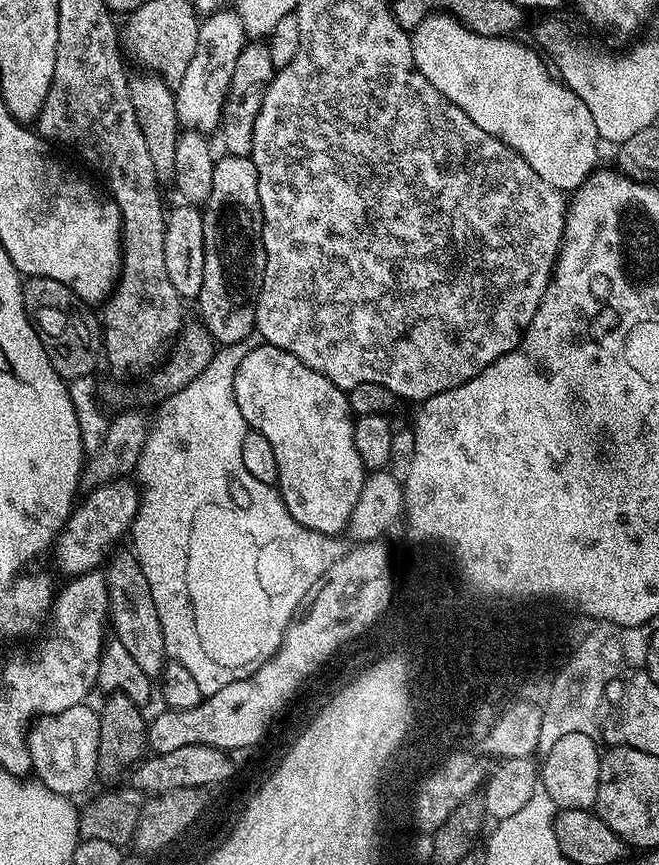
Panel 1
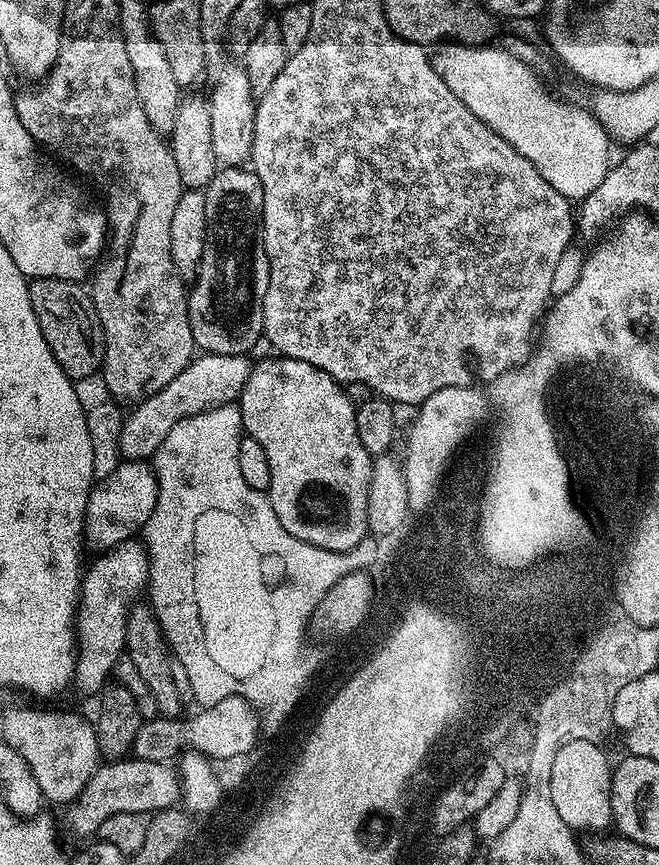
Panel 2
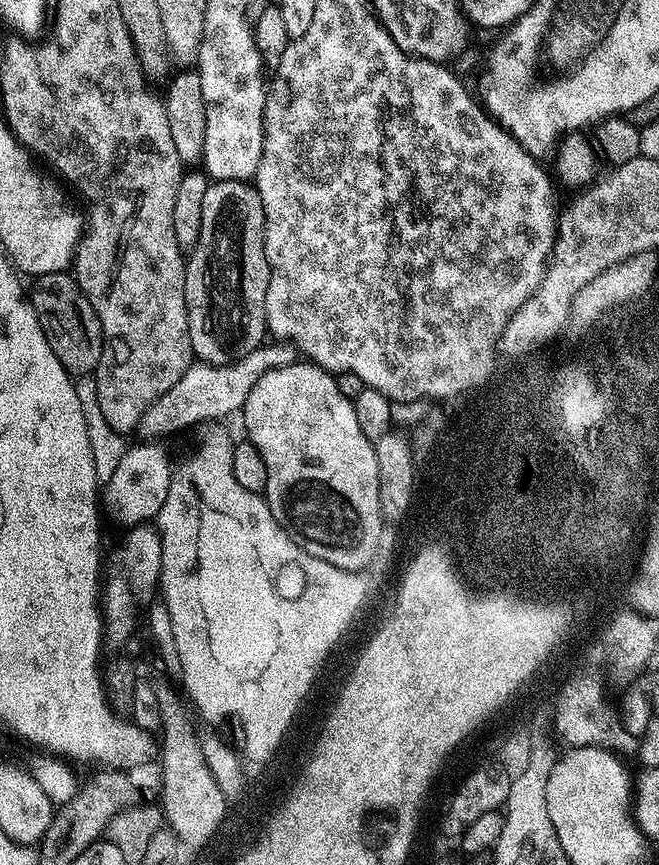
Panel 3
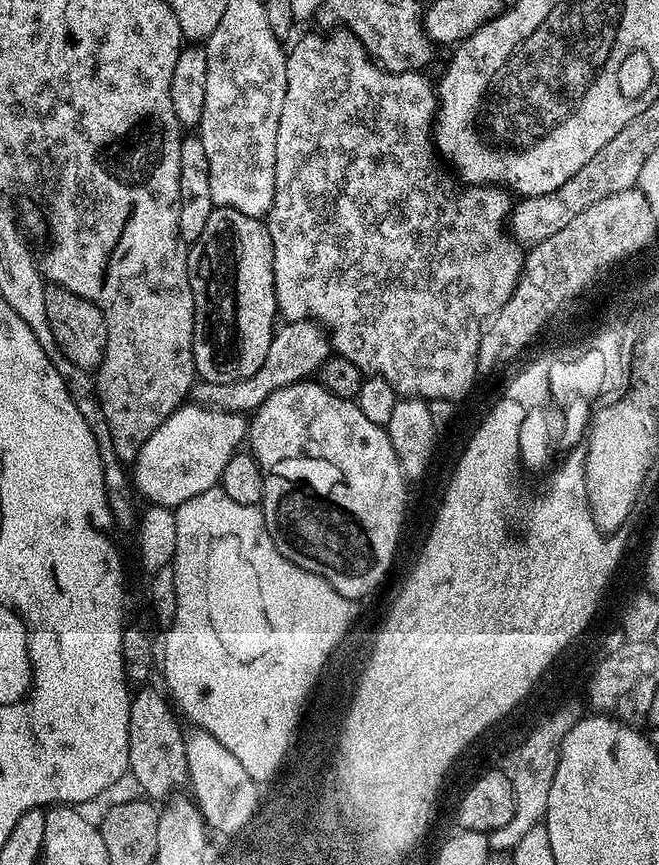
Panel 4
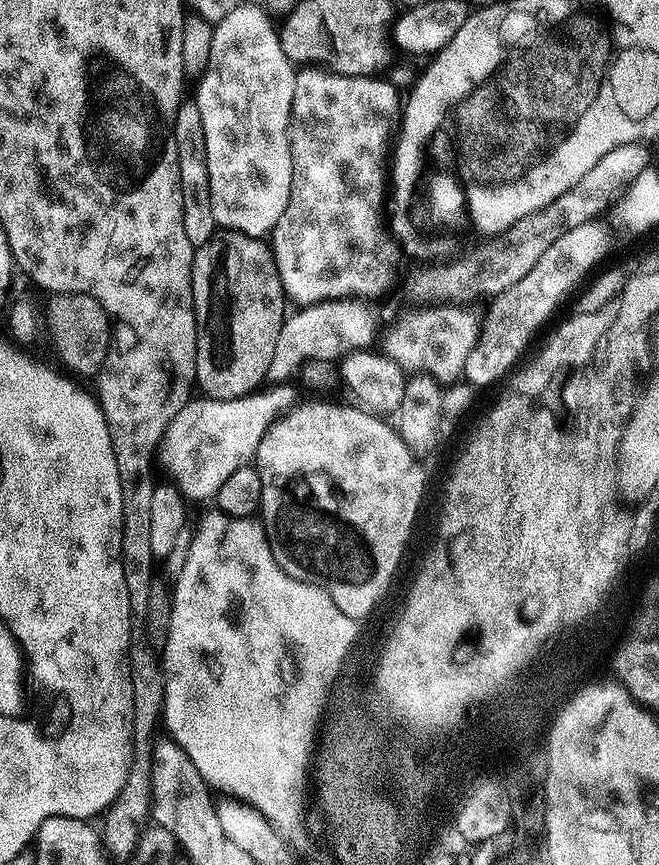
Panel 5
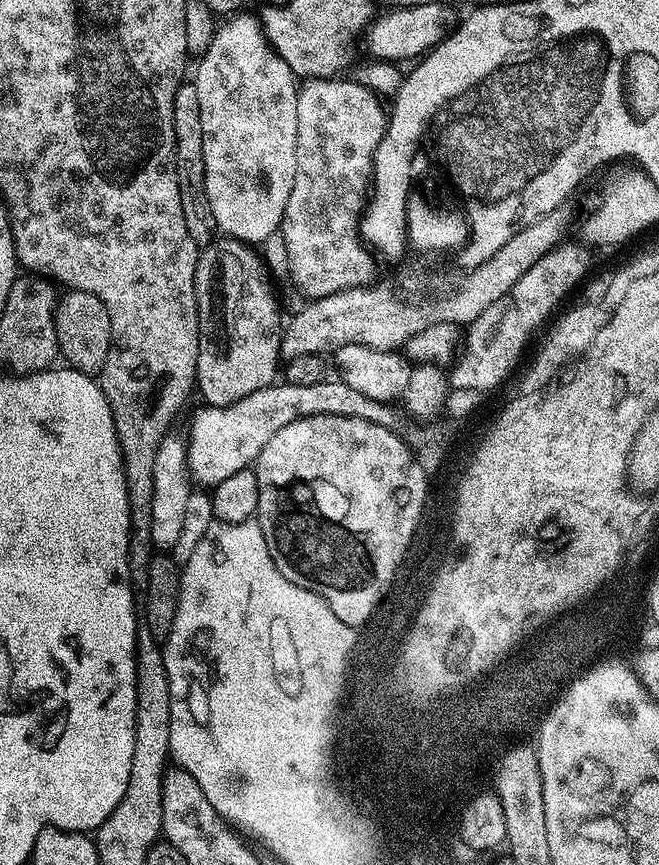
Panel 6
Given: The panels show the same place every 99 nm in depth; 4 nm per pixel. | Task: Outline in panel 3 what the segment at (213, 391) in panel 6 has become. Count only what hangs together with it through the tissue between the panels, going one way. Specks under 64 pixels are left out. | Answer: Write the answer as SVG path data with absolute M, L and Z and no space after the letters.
M223 178L209 183L206 198L202 198L202 230L184 266L192 355L199 363L231 364L265 343L261 309L248 301L248 296L261 291L262 280L248 277L244 265L244 252L263 251L264 211L255 187Z

